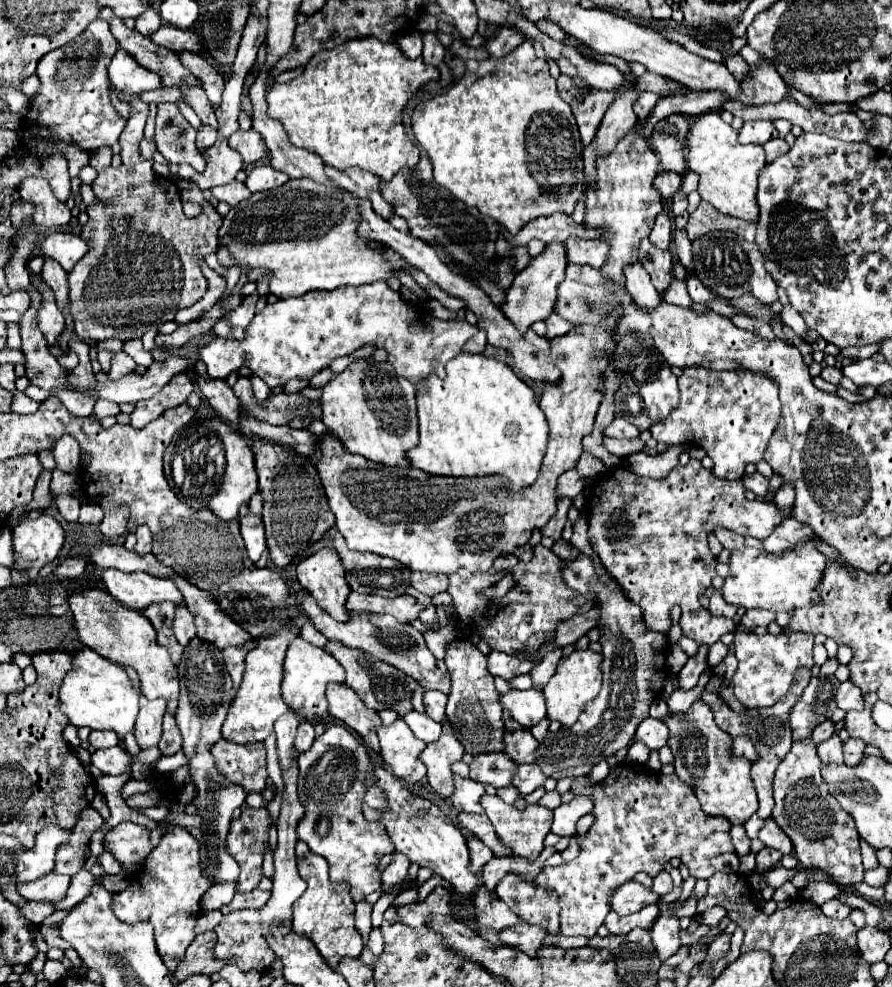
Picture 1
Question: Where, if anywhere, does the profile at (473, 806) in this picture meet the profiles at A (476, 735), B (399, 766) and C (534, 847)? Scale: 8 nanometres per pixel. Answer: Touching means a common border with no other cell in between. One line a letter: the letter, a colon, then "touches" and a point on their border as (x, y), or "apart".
A: apart
B: apart
C: touches (481, 804)

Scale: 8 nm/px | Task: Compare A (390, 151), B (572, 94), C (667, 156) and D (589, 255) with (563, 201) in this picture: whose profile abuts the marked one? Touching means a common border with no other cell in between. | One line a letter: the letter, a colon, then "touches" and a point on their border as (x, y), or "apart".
A: touches (415, 141)
B: touches (571, 111)
C: apart
D: apart

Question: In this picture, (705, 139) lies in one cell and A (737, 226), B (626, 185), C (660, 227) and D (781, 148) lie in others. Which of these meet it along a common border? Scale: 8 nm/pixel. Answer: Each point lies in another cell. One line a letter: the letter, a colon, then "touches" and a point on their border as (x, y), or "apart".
A: touches (727, 215)
B: apart
C: apart
D: touches (764, 153)

